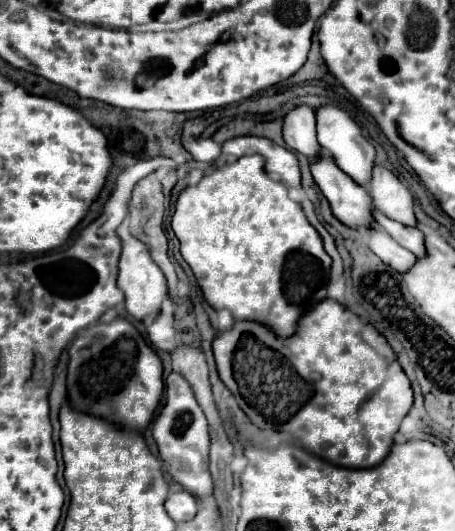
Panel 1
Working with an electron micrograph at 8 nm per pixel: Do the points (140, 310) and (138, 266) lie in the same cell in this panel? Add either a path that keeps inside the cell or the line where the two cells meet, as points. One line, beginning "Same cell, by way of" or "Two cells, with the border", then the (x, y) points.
Same cell, by way of (135, 288)

